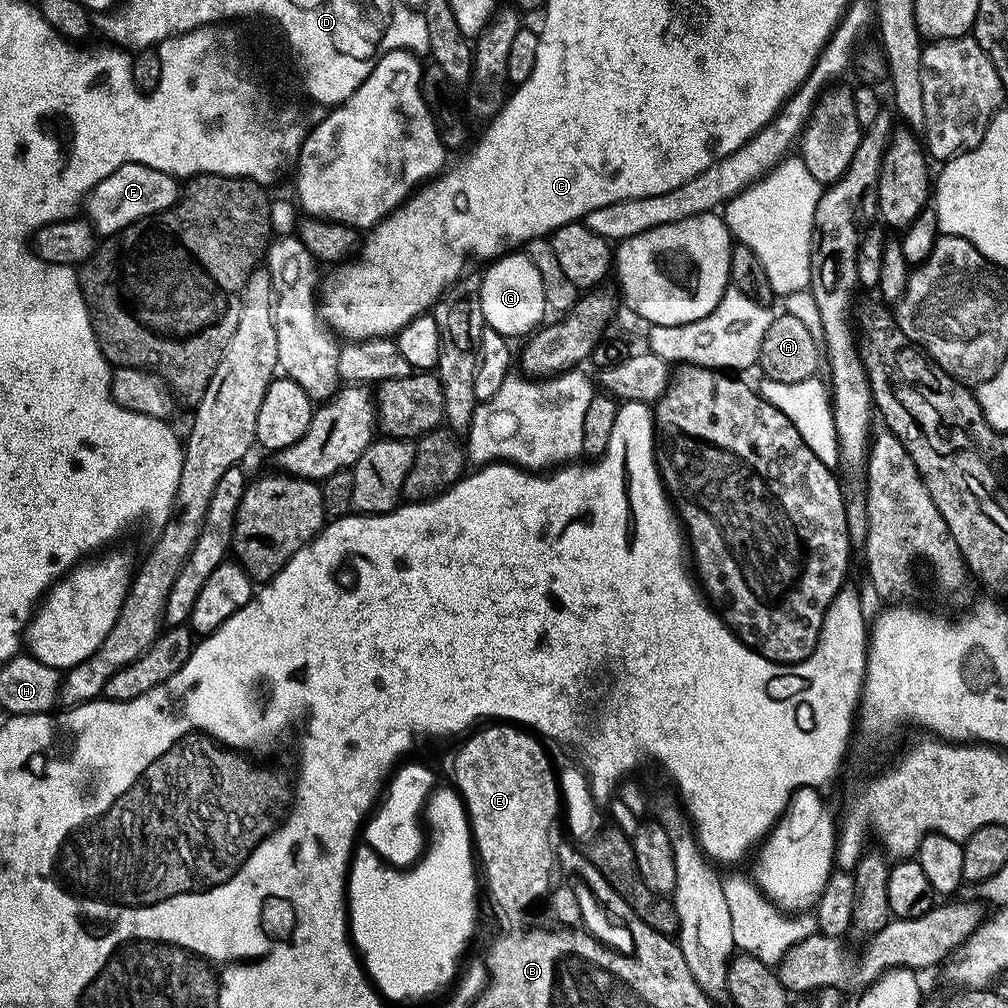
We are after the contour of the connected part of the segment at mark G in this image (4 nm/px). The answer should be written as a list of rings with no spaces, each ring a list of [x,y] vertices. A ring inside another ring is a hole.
[[[515,252],[501,257],[487,268],[489,268],[488,272],[486,274],[483,273],[481,279],[480,293],[482,294],[483,317],[486,318],[488,327],[509,340],[522,337],[522,339],[525,339],[533,335],[545,323],[543,320],[550,310],[546,302],[546,290],[542,283],[542,274],[539,273],[538,268],[522,252]]]

